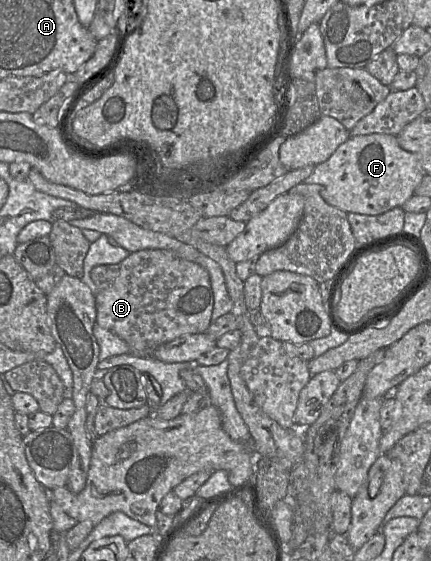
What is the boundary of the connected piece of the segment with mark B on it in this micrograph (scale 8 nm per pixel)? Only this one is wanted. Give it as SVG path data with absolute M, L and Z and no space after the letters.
M144 249L132 252L119 263L95 266L90 275L97 286L96 323L124 340L130 347L130 354L146 355L161 344L182 335L204 333L211 323L214 298L208 271L169 250Z

